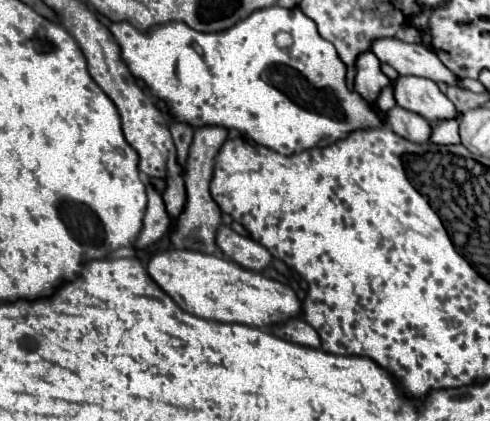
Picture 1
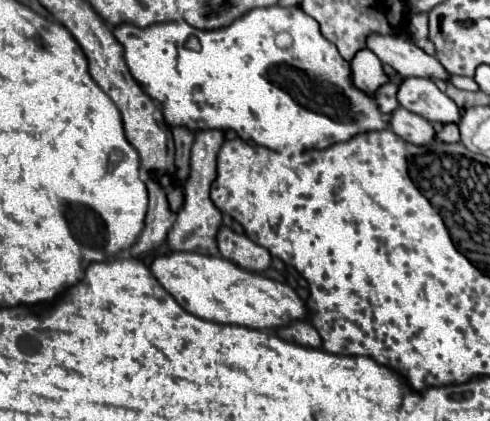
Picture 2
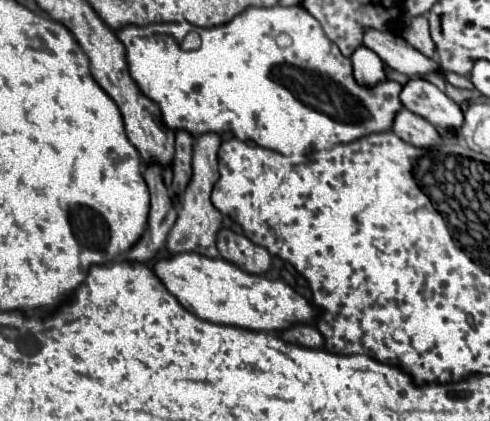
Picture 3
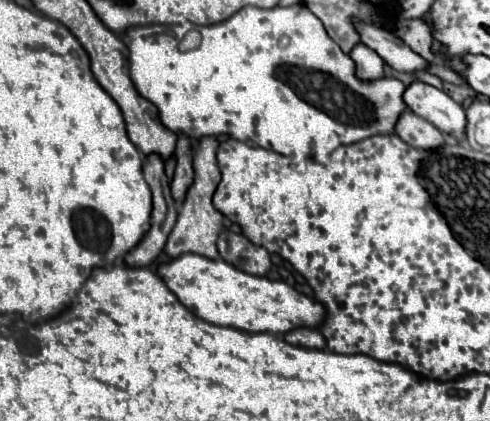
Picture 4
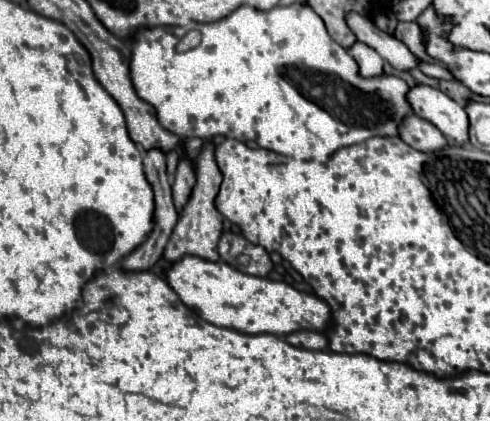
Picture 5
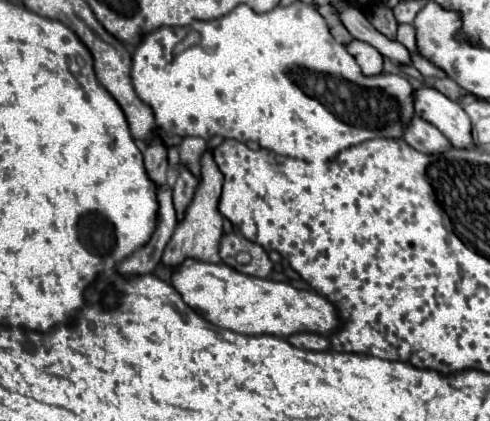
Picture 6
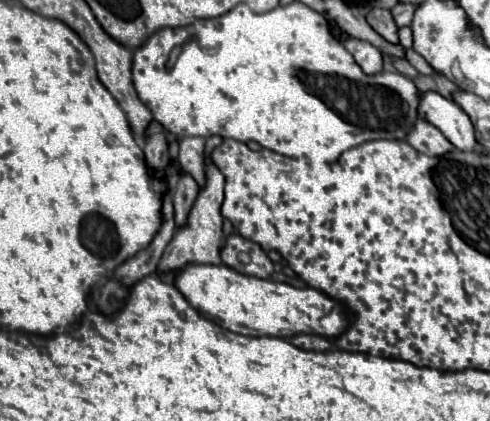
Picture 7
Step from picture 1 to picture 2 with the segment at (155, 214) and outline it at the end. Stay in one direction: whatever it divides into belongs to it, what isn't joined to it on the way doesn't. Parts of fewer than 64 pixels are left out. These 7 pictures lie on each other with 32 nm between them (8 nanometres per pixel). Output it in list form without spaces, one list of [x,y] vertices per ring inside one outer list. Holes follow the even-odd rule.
[[[150,178],[146,182],[148,186],[148,212],[146,212],[146,222],[144,222],[144,230],[140,234],[140,238],[134,242],[134,246],[130,248],[132,256],[144,256],[148,254],[152,248],[156,248],[168,234],[168,230],[172,228],[176,214],[168,208],[166,202],[166,192],[164,188]]]

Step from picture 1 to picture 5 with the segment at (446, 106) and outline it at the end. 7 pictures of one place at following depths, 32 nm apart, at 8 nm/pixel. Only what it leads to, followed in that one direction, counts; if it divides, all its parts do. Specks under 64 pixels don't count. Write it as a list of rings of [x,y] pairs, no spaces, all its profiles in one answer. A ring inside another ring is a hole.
[[[416,84],[406,94],[406,100],[416,116],[432,122],[444,136],[452,138],[456,144],[464,144],[468,140],[468,116],[464,106],[454,102],[442,90]]]

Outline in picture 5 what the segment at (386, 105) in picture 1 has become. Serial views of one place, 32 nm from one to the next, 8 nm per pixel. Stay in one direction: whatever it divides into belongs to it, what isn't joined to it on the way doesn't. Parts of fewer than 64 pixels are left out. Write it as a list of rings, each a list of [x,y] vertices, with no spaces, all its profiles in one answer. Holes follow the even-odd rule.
[[[306,2],[272,10],[240,6],[230,16],[210,24],[138,28],[128,42],[132,46],[130,76],[138,96],[152,104],[158,122],[180,138],[206,140],[222,134],[240,142],[252,140],[260,148],[282,156],[308,160],[318,154],[334,154],[342,146],[372,136],[396,136],[398,124],[410,112],[406,102],[408,84],[396,76],[362,78],[354,58],[330,38],[322,18]],[[188,30],[200,30],[202,42],[188,52],[178,52],[176,44]]]

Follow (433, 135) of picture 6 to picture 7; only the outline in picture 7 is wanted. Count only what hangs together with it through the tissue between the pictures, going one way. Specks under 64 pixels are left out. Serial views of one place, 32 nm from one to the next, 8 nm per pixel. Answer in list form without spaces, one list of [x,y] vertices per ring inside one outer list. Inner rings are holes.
[[[422,118],[416,120],[416,124],[406,136],[406,142],[426,156],[442,156],[454,148],[436,126],[432,126]]]

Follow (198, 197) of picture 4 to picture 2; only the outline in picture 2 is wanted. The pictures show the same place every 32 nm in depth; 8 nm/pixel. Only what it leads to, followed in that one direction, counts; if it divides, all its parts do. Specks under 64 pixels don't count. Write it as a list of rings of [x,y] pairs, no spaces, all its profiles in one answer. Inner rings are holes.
[[[200,130],[194,134],[192,154],[190,154],[190,176],[184,184],[184,206],[176,216],[176,224],[168,232],[168,244],[172,250],[192,250],[208,256],[218,256],[216,232],[222,224],[222,212],[212,204],[210,184],[216,178],[216,154],[224,142],[222,130]]]

